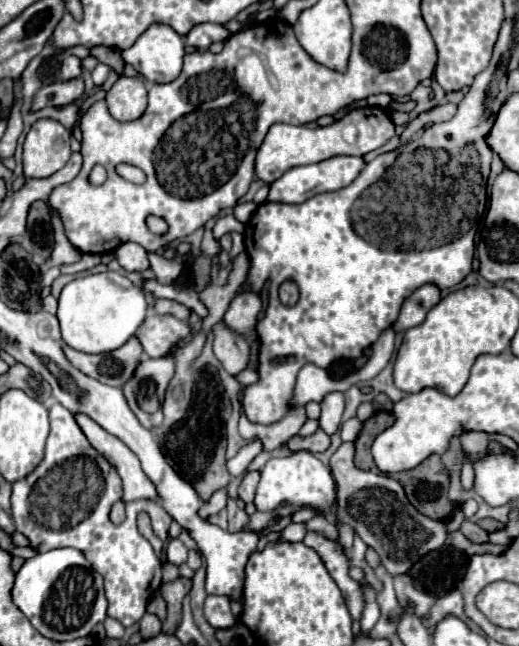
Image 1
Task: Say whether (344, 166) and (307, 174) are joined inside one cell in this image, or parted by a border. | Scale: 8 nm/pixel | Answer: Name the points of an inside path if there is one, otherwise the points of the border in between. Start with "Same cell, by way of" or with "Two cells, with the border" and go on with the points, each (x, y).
Same cell, by way of (313, 177)

